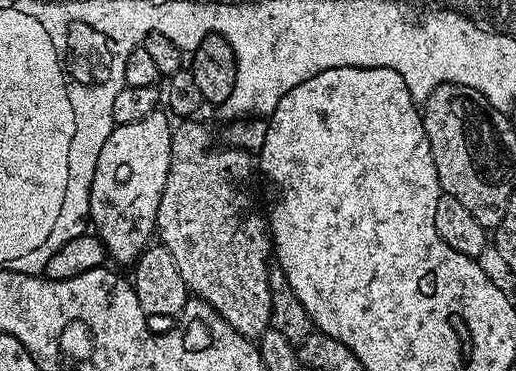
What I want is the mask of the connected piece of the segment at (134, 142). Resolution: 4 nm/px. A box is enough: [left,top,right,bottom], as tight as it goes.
[89,111,172,266]

